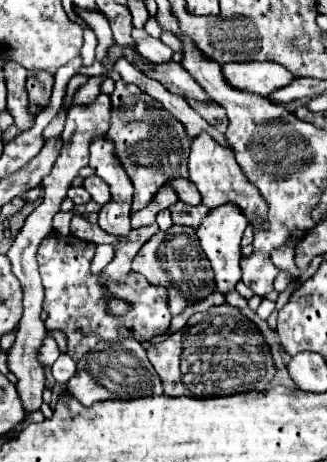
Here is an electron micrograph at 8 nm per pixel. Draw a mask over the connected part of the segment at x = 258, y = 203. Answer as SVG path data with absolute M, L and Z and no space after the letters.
M200 134L196 140L192 140L192 150L188 156L188 170L190 170L190 180L198 186L200 194L202 194L202 204L206 208L234 204L248 218L248 224L258 222L258 218L266 218L266 202L260 196L260 192L244 176L242 168L234 160L232 150L220 146L208 134Z

